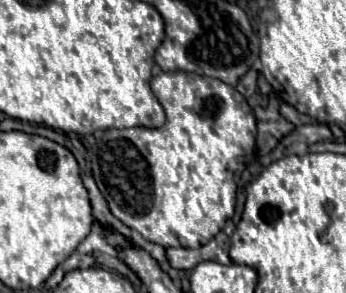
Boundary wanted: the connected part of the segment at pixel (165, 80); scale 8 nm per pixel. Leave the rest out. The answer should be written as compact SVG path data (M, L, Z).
M171 71L171 73L161 73L157 77L151 79L151 89L155 91L155 97L159 97L159 103L163 105L165 113L167 113L167 123L159 129L147 129L147 127L131 127L131 129L107 129L107 131L97 131L95 139L97 139L97 149L99 149L99 167L101 173L93 173L97 187L101 189L101 193L105 195L111 213L123 221L127 227L135 229L141 233L143 239L159 243L163 247L189 247L189 249L197 249L205 243L209 243L223 227L225 221L229 217L233 217L235 211L235 175L239 173L239 169L245 169L245 159L247 155L255 153L255 115L253 109L249 107L249 103L245 101L245 97L231 85L213 79L213 77L203 77L203 75L195 75L195 73L181 73L181 71Z

